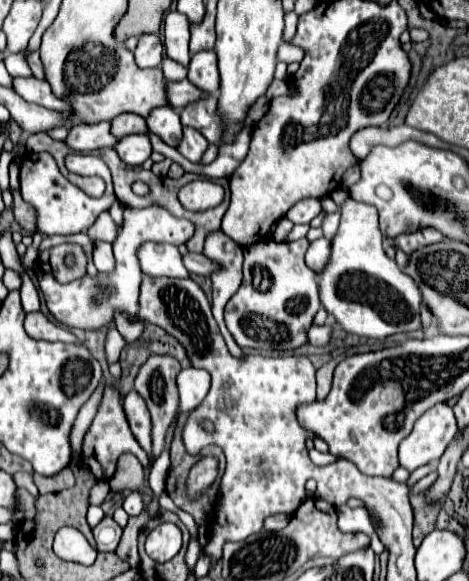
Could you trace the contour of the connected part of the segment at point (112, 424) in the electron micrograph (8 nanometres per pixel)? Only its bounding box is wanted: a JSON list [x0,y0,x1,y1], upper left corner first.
[83,386,147,480]

